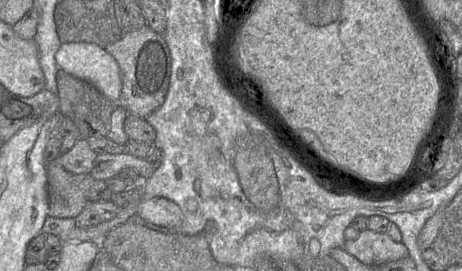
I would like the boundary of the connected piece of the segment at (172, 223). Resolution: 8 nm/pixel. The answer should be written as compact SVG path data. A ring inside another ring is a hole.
M163 197L142 199L137 207L137 215L148 223L166 228L179 226L183 222L178 205Z

